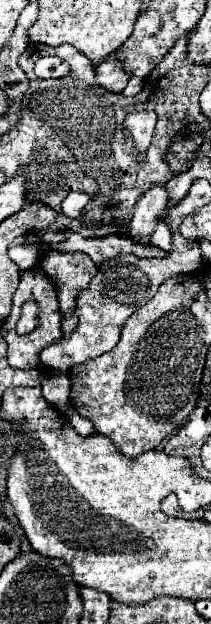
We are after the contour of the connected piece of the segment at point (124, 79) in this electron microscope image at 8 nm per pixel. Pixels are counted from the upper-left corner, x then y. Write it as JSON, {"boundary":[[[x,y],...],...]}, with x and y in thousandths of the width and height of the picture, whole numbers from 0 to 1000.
{"boundary":[[[517,87],[488,99],[469,99],[469,106],[450,109],[450,128],[469,138],[545,147],[545,151],[573,151],[583,141],[602,138],[621,119],[592,112],[583,99],[536,87]]]}

